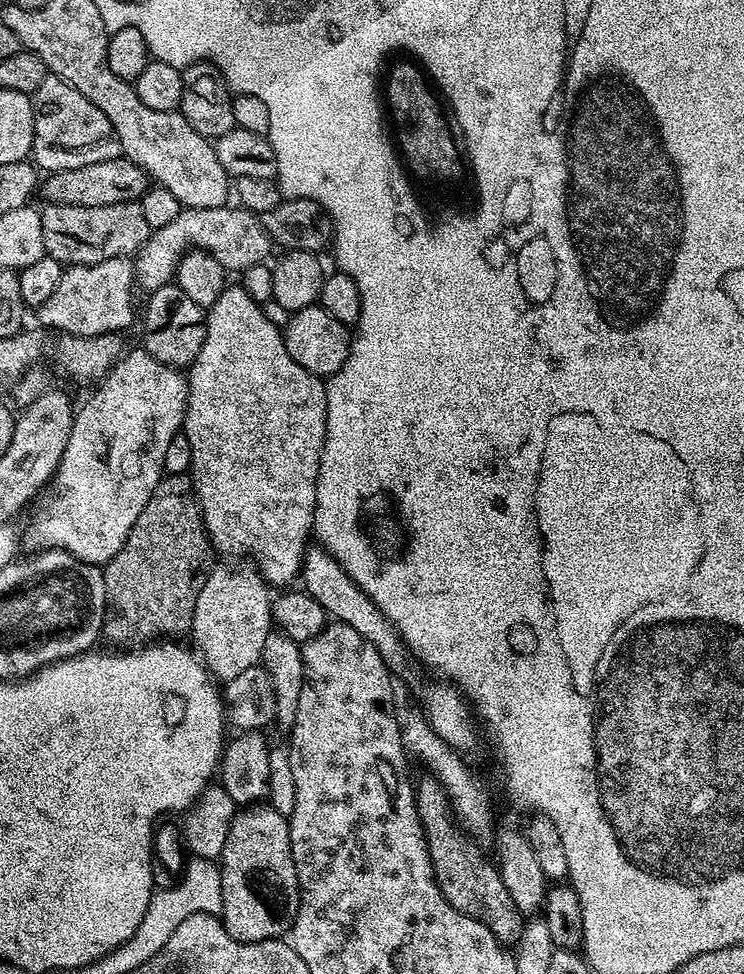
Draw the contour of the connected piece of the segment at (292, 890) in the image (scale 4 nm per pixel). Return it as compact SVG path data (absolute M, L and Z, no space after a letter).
M267 803L244 806L235 813L218 857L222 882L220 912L226 930L242 942L284 938L292 931L300 905L300 887L290 850L288 817Z

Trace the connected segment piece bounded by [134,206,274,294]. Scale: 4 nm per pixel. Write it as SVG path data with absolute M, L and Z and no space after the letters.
M239 206L222 208L184 208L170 226L155 229L134 257L136 284L151 294L175 277L178 262L194 248L209 252L229 273L260 264L274 248L272 239L260 224L257 213Z

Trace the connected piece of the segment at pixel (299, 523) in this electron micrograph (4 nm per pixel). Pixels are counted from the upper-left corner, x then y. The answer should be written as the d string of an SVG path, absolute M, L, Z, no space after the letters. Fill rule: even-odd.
M226 286L222 290L222 294L218 294L218 302L214 302L211 308L207 309L206 319L206 338L202 342L202 350L198 350L198 358L194 358L194 362L190 365L186 372L188 381L188 408L184 411L184 426L182 434L186 438L190 438L190 454L192 455L192 466L190 475L192 478L192 489L196 492L196 501L200 503L200 513L204 519L204 525L208 531L208 537L212 539L212 547L217 553L220 552L224 558L247 558L251 563L260 569L261 576L268 581L269 585L284 584L280 586L288 586L292 579L301 575L304 567L304 554L310 547L310 533L312 532L312 523L314 522L314 510L316 509L316 483L318 482L318 470L320 469L320 455L324 449L324 435L326 434L326 394L328 393L325 381L319 376L310 374L310 370L306 370L306 366L298 366L298 362L294 362L294 358L290 358L290 350L286 350L286 342L284 341L284 333L281 328L274 326L274 322L270 322L270 318L266 318L261 301L255 300L250 293L244 288L232 288Z

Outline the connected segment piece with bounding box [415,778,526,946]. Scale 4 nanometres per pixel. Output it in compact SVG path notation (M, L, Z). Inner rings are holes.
M434 778L427 779L415 785L416 813L424 827L436 885L454 910L466 914L466 918L482 922L501 944L515 945L526 923L525 913L520 912L514 898L510 898L510 890L506 890L506 882L502 882L499 867L484 857L483 850L472 841L475 839L461 827L450 811L447 790Z

